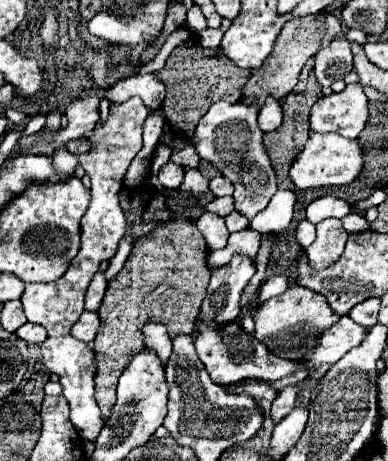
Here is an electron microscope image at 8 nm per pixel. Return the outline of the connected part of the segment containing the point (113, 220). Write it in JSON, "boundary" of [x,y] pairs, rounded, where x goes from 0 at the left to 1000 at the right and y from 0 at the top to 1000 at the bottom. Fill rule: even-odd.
{"boundary":[[[361,210],[284,228],[278,258],[258,267],[232,293],[227,332],[201,336],[201,358],[237,393],[232,449],[211,471],[211,536],[160,605],[134,614],[67,618],[67,631],[52,649],[62,657],[62,679],[72,696],[98,701],[124,718],[124,735],[108,744],[108,787],[129,809],[144,809],[155,818],[165,861],[180,874],[180,913],[206,939],[211,957],[242,957],[268,926],[268,913],[263,892],[242,866],[242,766],[227,757],[222,744],[191,735],[180,727],[180,714],[216,675],[216,636],[242,592],[253,588],[253,575],[294,557],[304,527],[325,505],[325,466],[309,453],[304,419],[314,410],[314,393],[335,349],[366,323],[366,267],[381,249],[387,241],[371,232]]]}

